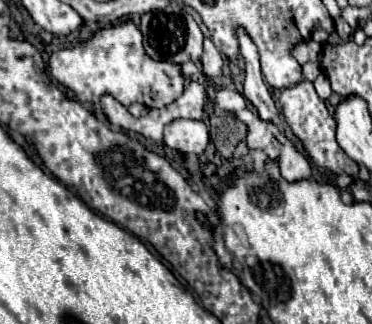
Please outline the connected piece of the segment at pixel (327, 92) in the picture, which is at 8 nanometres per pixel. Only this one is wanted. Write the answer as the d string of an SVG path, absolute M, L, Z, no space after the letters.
M324 73L318 75L318 79L314 81L314 87L316 87L316 93L326 101L330 95L332 95L332 89L330 89L330 81L326 79Z

